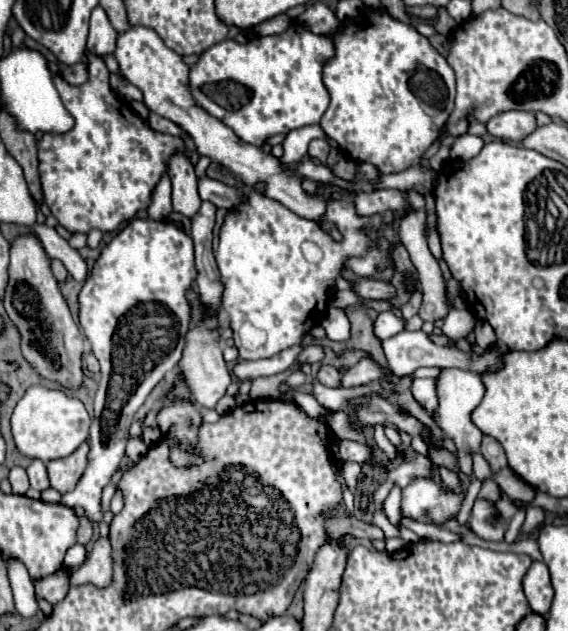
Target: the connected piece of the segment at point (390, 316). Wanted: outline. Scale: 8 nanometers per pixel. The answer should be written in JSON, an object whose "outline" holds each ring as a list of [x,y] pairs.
{"outline":[[[386,311],[386,313],[380,313],[376,323],[374,323],[374,333],[376,337],[380,337],[382,341],[388,339],[388,337],[394,337],[398,335],[400,331],[406,329],[406,321],[398,315],[394,315],[392,311]]]}

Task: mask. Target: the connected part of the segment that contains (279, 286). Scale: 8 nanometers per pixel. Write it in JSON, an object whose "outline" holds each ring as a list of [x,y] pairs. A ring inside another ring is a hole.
{"outline":[[[302,179],[302,189],[314,197],[326,195],[326,213],[320,221],[302,219],[296,213],[288,211],[282,203],[266,197],[264,183],[258,183],[252,187],[240,187],[244,195],[242,205],[228,209],[220,227],[218,249],[214,255],[224,283],[222,309],[230,315],[230,327],[234,331],[234,341],[242,359],[264,359],[280,353],[282,349],[298,345],[302,337],[324,319],[328,299],[336,289],[336,279],[340,277],[344,263],[352,257],[364,257],[366,251],[376,245],[376,239],[372,239],[370,233],[380,227],[382,215],[358,215],[352,195],[332,199],[332,193],[342,191],[336,185]],[[324,221],[330,221],[340,231],[342,241],[334,241],[330,237],[330,233],[322,227]],[[306,239],[322,247],[324,257],[320,263],[308,263],[302,257],[300,245]],[[244,321],[250,321],[254,327],[260,327],[268,333],[264,347],[256,351],[240,347],[238,329]]]}

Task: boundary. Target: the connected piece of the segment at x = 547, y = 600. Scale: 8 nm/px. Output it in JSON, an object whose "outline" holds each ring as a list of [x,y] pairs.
{"outline":[[[534,561],[524,575],[524,593],[528,599],[528,605],[534,613],[546,615],[552,603],[552,585],[550,585],[550,573],[548,567],[542,561]]]}

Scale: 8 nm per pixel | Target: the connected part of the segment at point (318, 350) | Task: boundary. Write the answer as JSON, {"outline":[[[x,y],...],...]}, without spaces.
{"outline":[[[308,345],[296,359],[296,363],[318,363],[322,361],[324,353],[322,353],[322,347],[320,345]]]}

